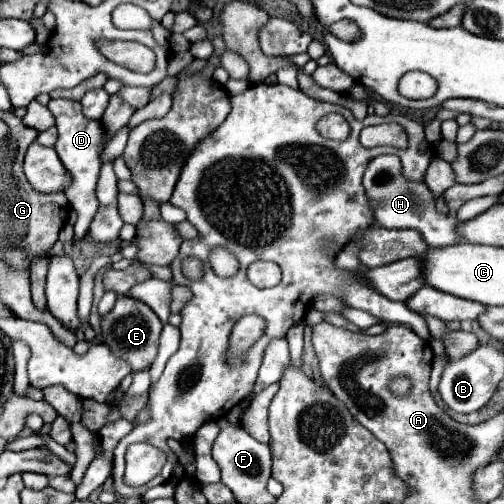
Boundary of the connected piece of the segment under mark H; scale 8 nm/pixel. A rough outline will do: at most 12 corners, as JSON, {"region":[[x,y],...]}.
{"region":[[396,155],[368,163],[362,185],[376,225],[416,229],[428,247],[460,241]]}

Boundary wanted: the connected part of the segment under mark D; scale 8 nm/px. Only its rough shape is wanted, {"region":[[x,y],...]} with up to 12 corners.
{"region":[[50,99],[56,153],[70,173],[64,189],[84,239],[94,195],[104,131],[78,101]]}

